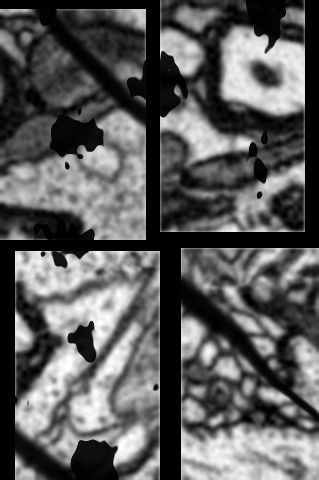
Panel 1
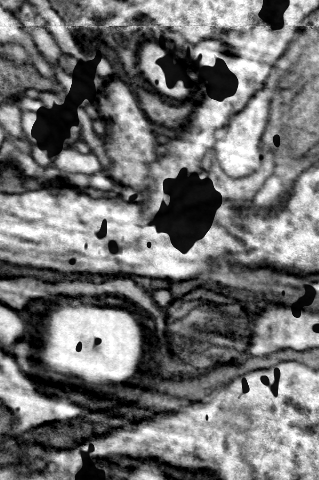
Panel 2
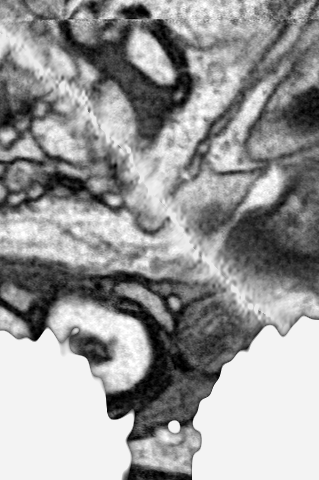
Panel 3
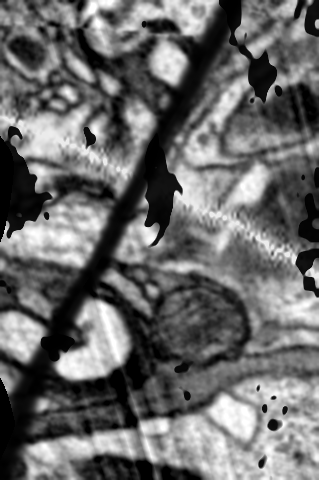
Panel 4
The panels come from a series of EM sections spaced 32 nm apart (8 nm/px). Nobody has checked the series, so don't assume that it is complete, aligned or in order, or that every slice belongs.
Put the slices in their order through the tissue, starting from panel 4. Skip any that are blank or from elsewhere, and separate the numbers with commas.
4, 3, 1, 2

